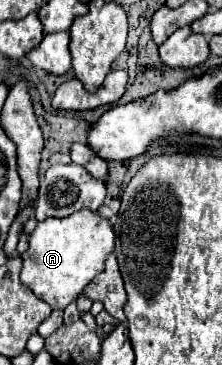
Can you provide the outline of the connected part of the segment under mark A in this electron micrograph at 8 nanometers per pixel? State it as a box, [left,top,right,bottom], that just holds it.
[21,210,115,310]

